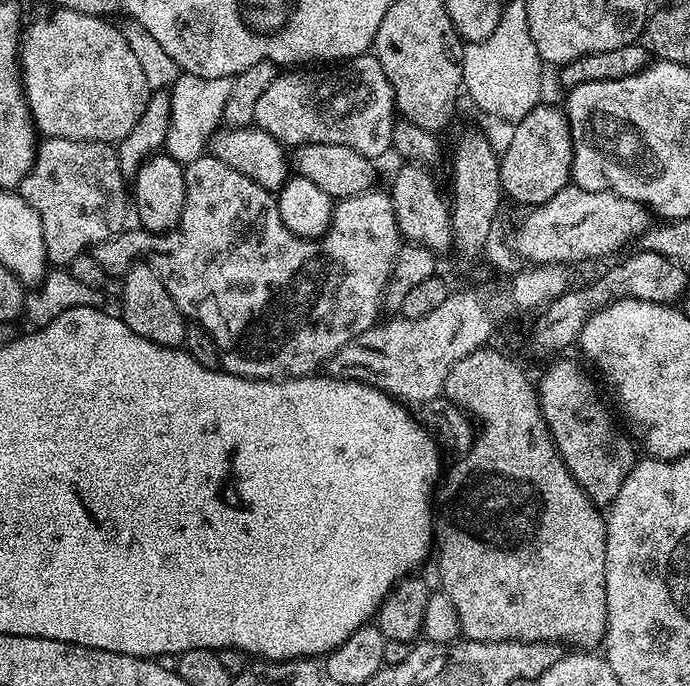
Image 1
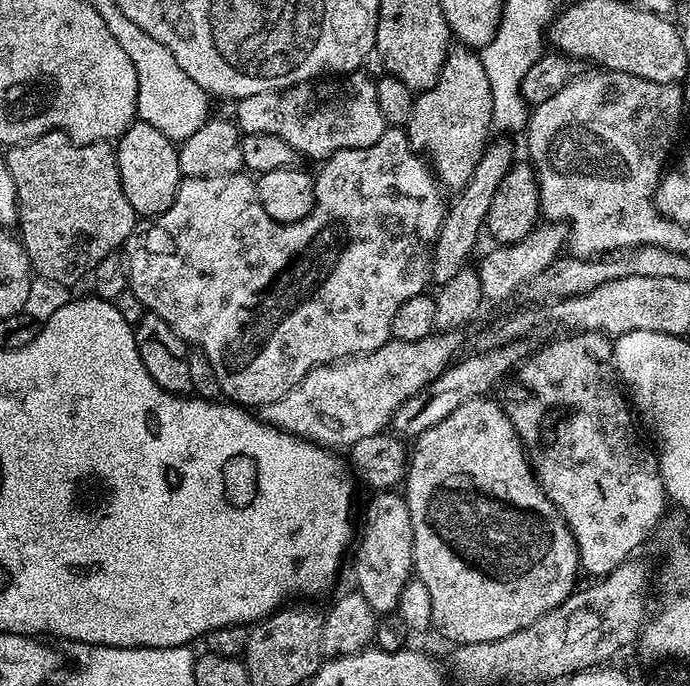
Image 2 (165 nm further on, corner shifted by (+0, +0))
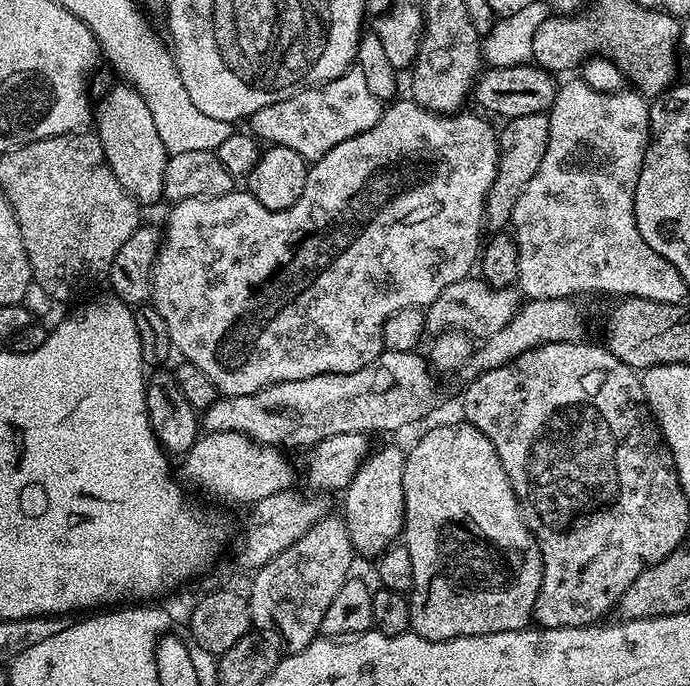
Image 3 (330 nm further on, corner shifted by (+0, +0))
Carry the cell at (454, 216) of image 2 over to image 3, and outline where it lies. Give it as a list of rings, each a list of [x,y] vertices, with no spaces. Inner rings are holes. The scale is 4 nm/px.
[[[545,113],[522,114],[522,118],[507,121],[499,129],[500,157],[494,186],[490,186],[488,196],[484,199],[486,220],[493,229],[504,230],[509,227],[514,206],[518,206],[518,198],[522,198],[522,190],[526,190],[526,182],[534,178],[538,166],[542,162],[542,154],[546,154],[548,141],[548,117]]]

